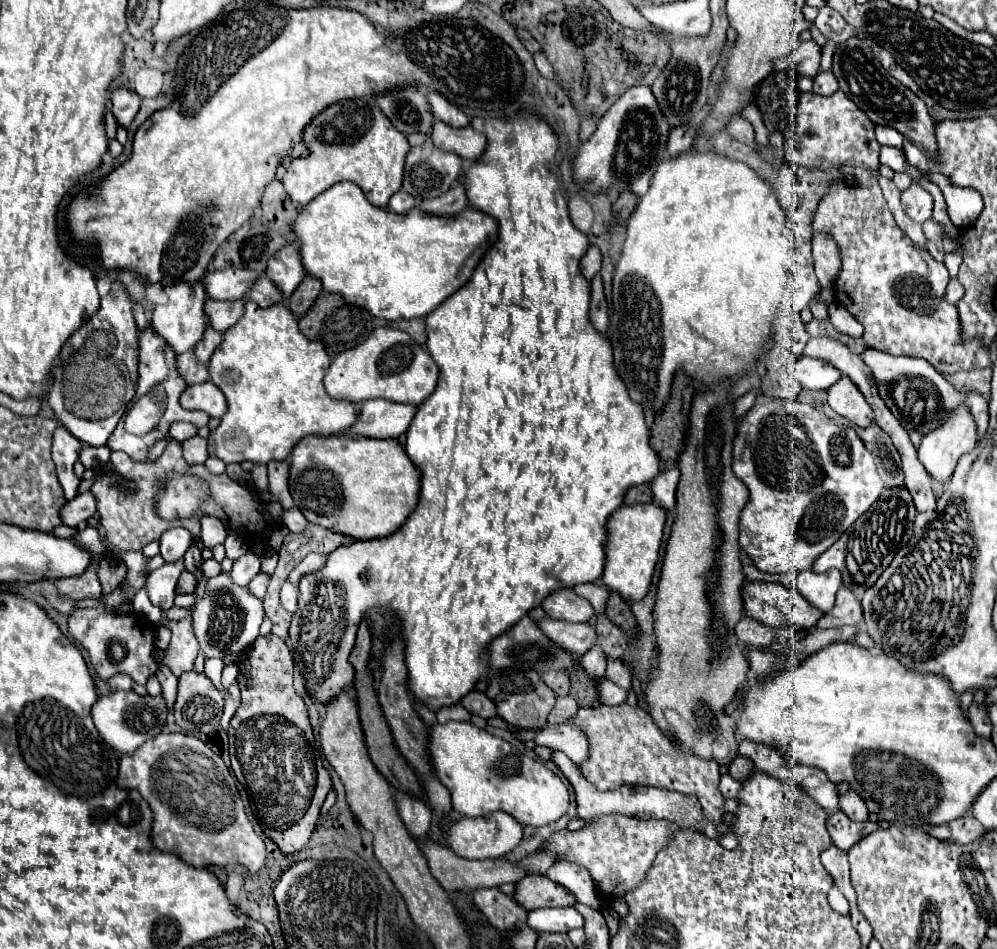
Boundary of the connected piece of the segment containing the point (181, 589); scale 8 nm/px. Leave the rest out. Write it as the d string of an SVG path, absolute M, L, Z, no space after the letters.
M184 570L178 578L178 586L176 586L176 594L192 594L196 588L196 578L192 572Z

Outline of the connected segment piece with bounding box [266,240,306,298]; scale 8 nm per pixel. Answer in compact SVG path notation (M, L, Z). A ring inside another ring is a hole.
M296 240L286 244L274 256L270 256L266 276L282 290L284 298L290 298L296 284L300 284L306 276L302 260L300 260L300 248L298 248Z

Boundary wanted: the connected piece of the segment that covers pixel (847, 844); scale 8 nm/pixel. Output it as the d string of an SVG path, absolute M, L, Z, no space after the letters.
M836 812L834 816L830 816L828 822L826 822L826 826L828 826L828 832L832 836L832 842L840 850L844 850L844 852L848 852L864 836L872 834L872 828L870 830L864 830L864 828L870 826L868 822L854 822L844 812Z

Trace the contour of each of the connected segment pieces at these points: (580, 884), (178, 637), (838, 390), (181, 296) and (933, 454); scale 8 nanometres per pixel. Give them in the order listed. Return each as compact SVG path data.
M558 858L546 872L546 876L558 884L562 884L564 888L568 888L582 904L590 906L590 908L602 908L602 900L598 896L594 896L594 882L588 876L588 870L584 866L578 866L576 862L570 860L562 860Z
M162 618L162 626L168 626L172 630L170 646L164 650L164 664L179 678L182 672L194 668L194 658L200 652L200 646L196 636L192 634L190 618L182 618L178 622Z
M842 376L832 388L828 388L828 404L856 426L868 428L874 424L874 410L848 376Z
M198 280L196 284L176 284L166 288L168 300L160 306L156 306L154 314L152 314L152 326L158 334L162 334L166 338L166 342L174 348L176 354L188 352L196 346L196 342L200 340L200 336L204 334L208 320L206 320L206 312L204 312L204 302L208 298L208 294L204 292L204 282Z
M960 406L958 410L952 410L946 414L946 420L932 432L924 434L922 438L922 444L918 448L918 460L926 466L926 470L932 474L934 480L938 482L948 482L956 464L958 464L958 458L964 454L964 452L970 452L978 442L978 434L976 434L976 422L972 420L972 414Z

